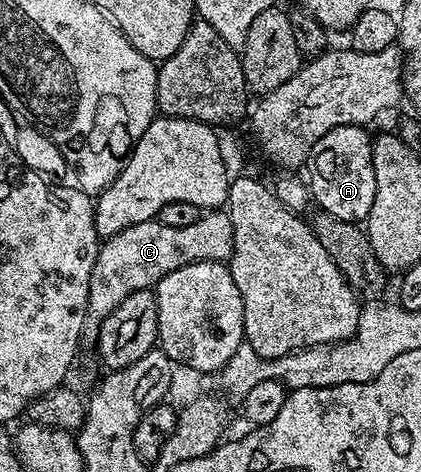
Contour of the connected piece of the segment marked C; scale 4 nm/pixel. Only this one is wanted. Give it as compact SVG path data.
M216 208L200 213L195 223L185 228L170 226L152 220L133 224L125 232L117 232L100 245L93 272L89 276L89 304L81 339L84 347L98 347L99 329L103 321L129 296L138 290L149 290L156 286L169 272L185 268L194 262L226 263L233 252L233 224L226 209Z

